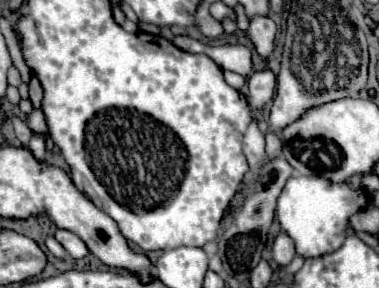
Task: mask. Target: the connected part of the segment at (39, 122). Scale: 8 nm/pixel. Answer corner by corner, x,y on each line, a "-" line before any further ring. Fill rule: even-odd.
34,109
28,118
28,126
33,132
47,132
47,122
41,109

